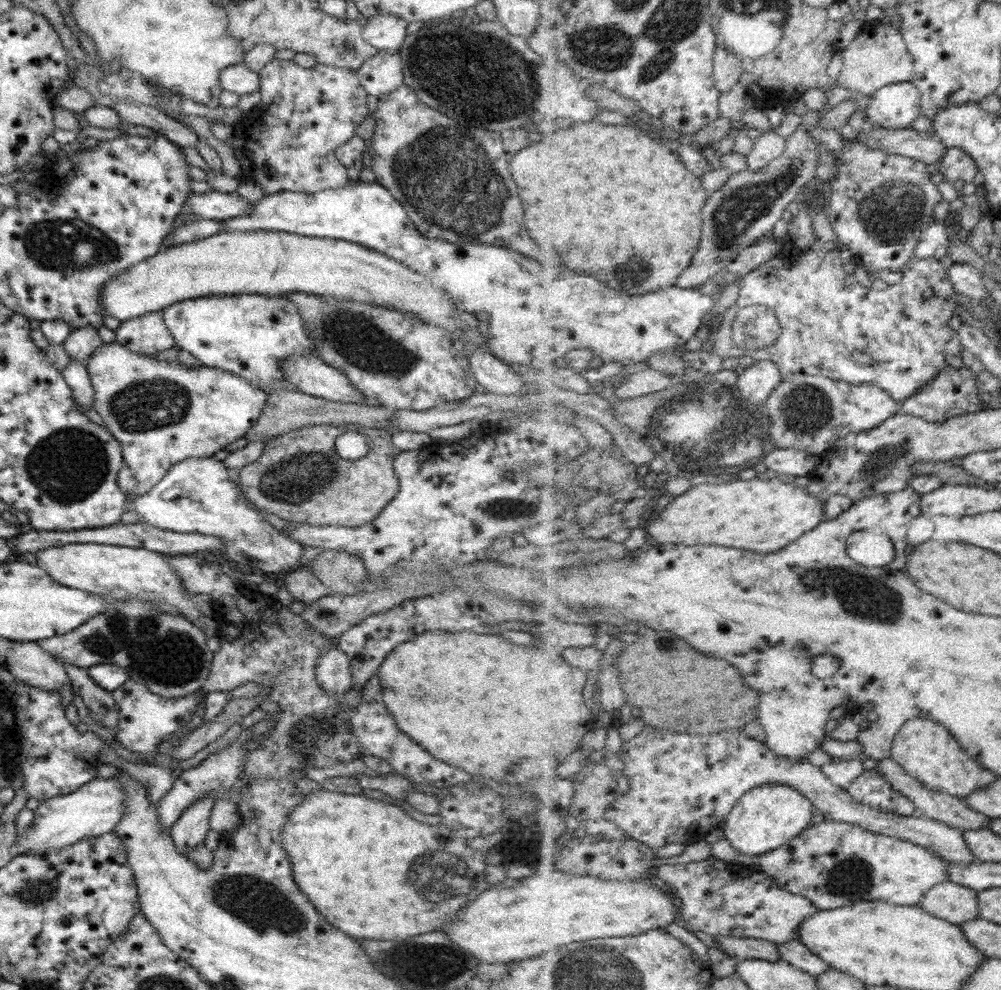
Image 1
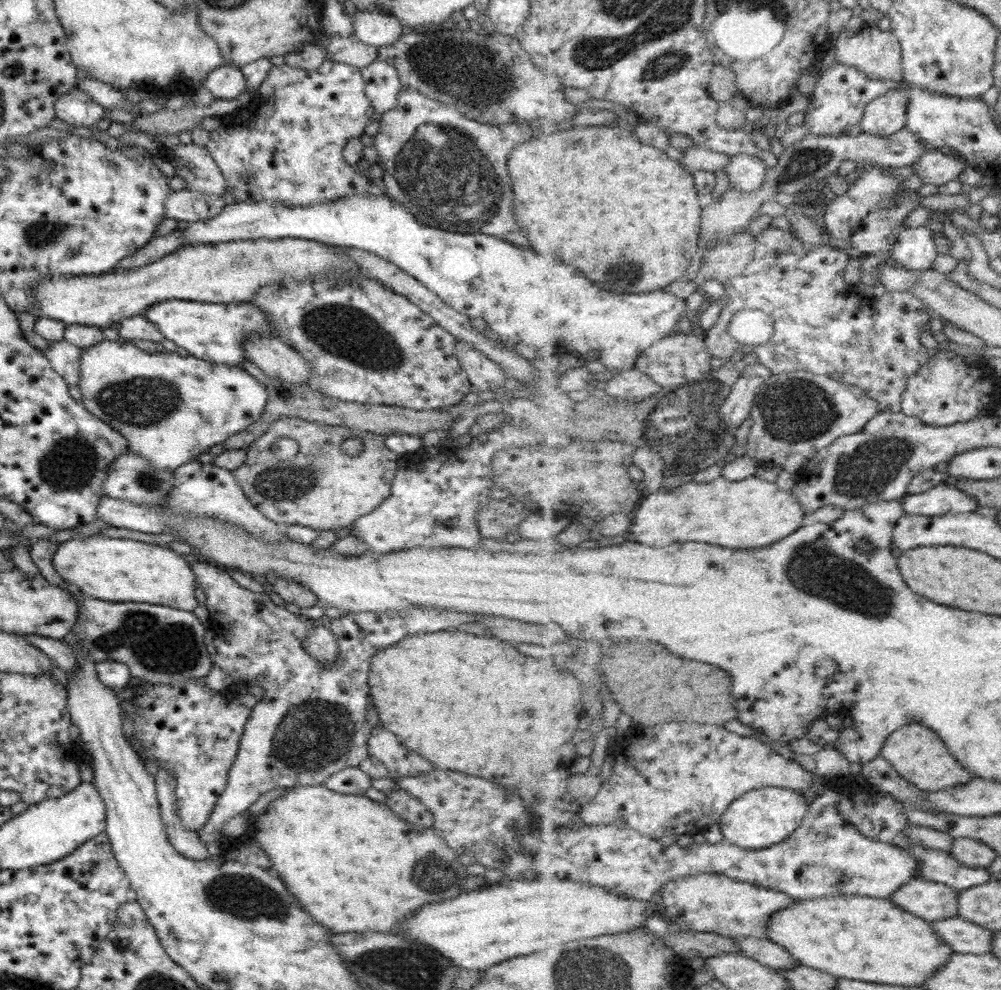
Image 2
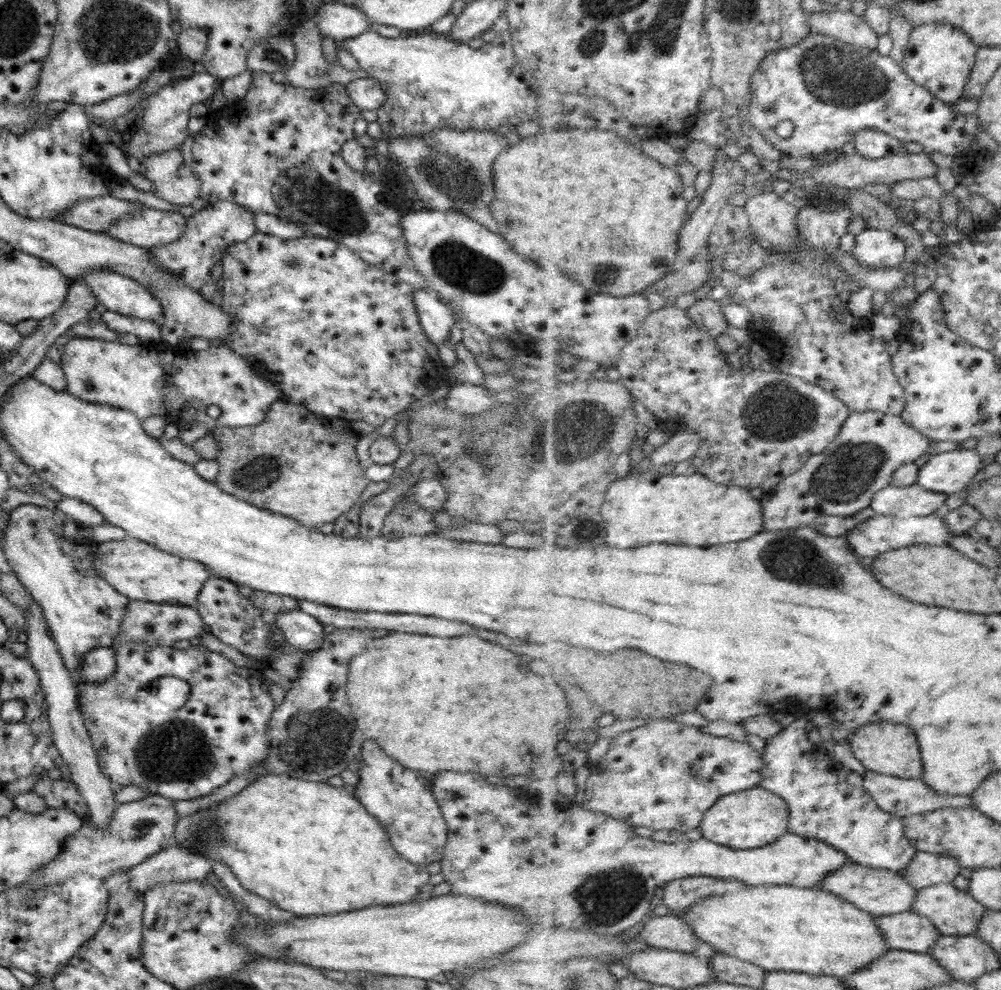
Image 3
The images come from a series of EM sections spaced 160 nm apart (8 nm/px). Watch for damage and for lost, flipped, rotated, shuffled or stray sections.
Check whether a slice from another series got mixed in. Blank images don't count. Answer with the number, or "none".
none

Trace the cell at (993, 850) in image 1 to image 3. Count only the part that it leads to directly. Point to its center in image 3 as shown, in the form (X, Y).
(928, 869)

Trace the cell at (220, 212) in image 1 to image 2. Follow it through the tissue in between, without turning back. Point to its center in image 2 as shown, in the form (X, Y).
(185, 206)

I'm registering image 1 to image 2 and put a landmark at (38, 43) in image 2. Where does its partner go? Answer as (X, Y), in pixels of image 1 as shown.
(38, 43)

